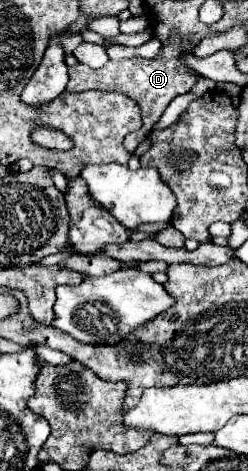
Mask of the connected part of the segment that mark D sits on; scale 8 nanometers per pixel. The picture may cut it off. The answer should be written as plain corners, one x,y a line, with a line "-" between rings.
173,33
163,44
161,55
155,59
141,59
141,57
131,57
131,59
121,59
121,61
107,61
107,65
99,67
99,69
91,69
83,63
69,67
69,83
67,83
67,91
85,91
85,89
103,89
103,91
123,91
127,93
131,99
137,101
137,105
141,107
141,117
143,117
143,127
131,135
125,137
125,149
129,153
135,153
137,145
149,135
151,127
159,121
161,113
165,111
165,107
181,93
187,93
199,79
199,73
181,65
179,63
179,55
182,55
181,39
177,37
177,33

